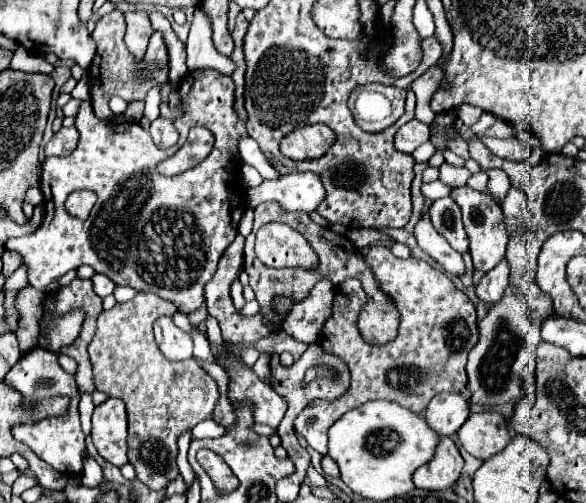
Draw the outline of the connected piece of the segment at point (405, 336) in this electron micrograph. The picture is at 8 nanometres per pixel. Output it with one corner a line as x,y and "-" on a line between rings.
371,247
365,255
365,263
379,281
379,289
401,313
399,333
387,345
369,345
357,327
359,313
367,301
361,282
348,279
337,287
333,315
323,325
319,343
325,351
339,355
347,363
351,371
351,389
337,401
315,401
295,419
295,431
321,455
327,455
327,429
343,413
367,401
397,401
415,413
423,413
435,395
445,391
461,393
467,387
467,355
479,341
475,307
445,273
415,257
397,259
387,247

